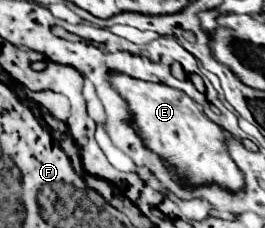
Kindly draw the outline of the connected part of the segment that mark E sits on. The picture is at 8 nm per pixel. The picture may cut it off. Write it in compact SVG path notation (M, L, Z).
M112 72L110 78L112 86L128 102L128 108L134 116L134 128L142 136L144 144L162 156L176 178L186 178L192 186L206 182L216 182L218 186L230 190L240 190L244 186L242 172L232 162L224 146L228 134L218 124L210 122L198 104L192 102L184 92L166 84L152 84L118 72Z

